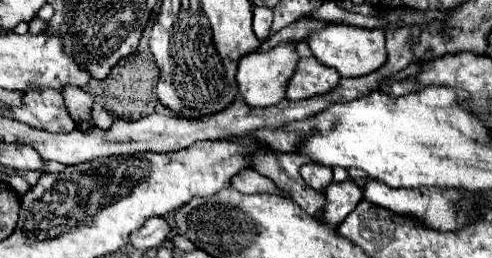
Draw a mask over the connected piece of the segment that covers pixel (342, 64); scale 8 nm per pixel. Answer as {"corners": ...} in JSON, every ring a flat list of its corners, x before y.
{"corners":[[326,24,320,30,312,30,308,36,308,46,316,60,322,64,336,68,340,76,366,76,378,70,384,64,386,50,384,50,384,30,374,28,358,28,350,24]]}

